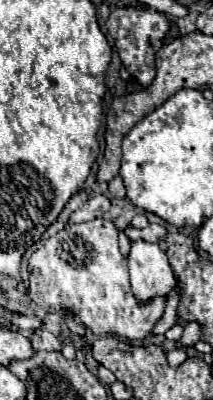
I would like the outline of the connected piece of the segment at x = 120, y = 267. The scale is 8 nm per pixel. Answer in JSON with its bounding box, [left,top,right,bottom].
[29,219,165,341]

